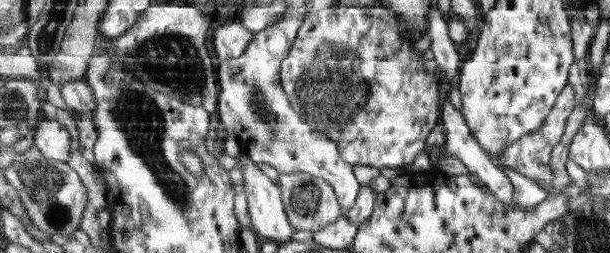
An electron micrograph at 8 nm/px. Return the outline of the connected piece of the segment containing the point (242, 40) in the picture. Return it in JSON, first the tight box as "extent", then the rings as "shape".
{"extent":[213,22,254,62],"shape":[[[241,22],[221,26],[221,28],[217,26],[213,32],[213,45],[219,60],[222,62],[239,58],[245,54],[247,47],[254,39],[254,35],[254,32],[243,26]]]}

